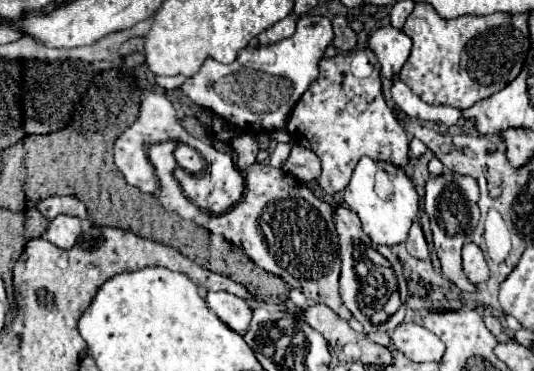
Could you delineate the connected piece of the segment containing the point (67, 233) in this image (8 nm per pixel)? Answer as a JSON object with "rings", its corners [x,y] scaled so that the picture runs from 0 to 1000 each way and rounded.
{"rings":[[[107,580],[92,601],[81,639],[88,650],[96,650],[110,671],[133,671],[140,660],[140,650],[144,650],[148,628],[152,628],[152,590],[129,585],[129,580]]]}

